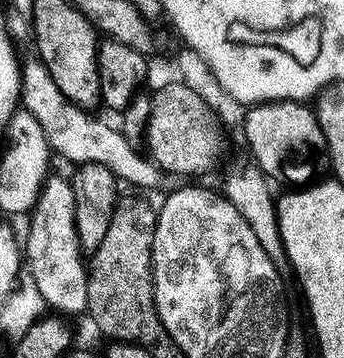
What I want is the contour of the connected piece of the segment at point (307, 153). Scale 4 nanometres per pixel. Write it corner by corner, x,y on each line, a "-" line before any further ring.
276,100
253,105
242,124
246,144
250,147
249,159
258,165
267,178
274,176
286,186
306,186
315,179
318,167
327,159
326,143
320,122
313,107
296,100

